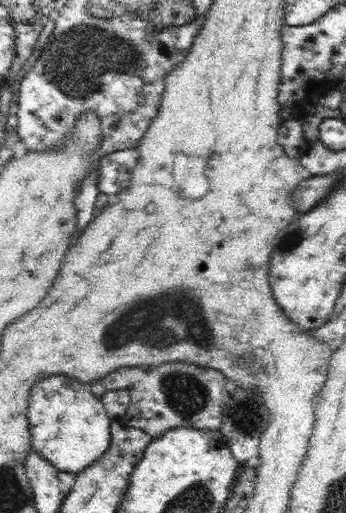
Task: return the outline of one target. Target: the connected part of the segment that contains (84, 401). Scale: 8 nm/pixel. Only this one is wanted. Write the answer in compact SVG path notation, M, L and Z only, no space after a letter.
M49 376L43 382L35 384L29 396L31 449L40 452L43 458L63 472L80 473L86 466L98 461L102 454L107 452L111 442L112 419L109 418L102 399L93 395L87 384L85 386L71 376Z

